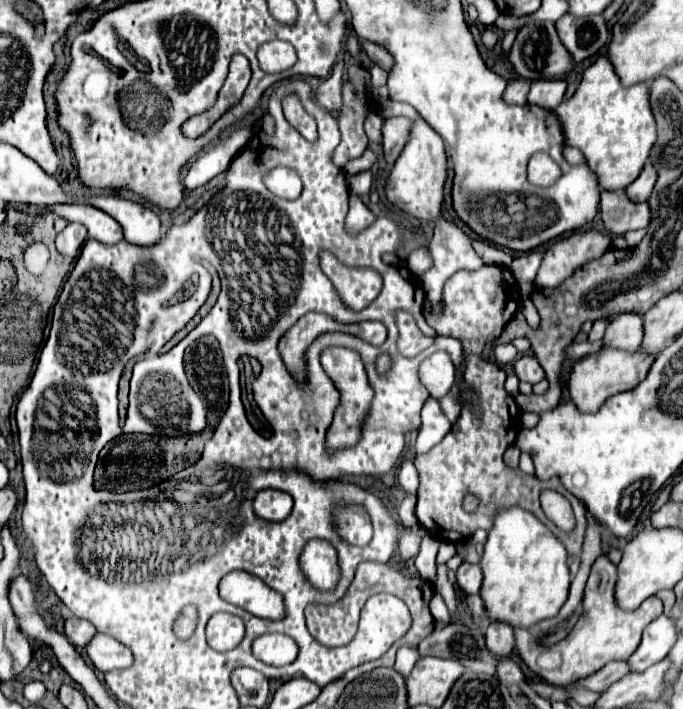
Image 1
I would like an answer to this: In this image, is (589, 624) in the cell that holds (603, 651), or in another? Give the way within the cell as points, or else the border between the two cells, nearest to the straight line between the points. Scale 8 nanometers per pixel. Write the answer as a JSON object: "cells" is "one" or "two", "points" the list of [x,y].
{"cells":"one","points":[[591,638]]}

